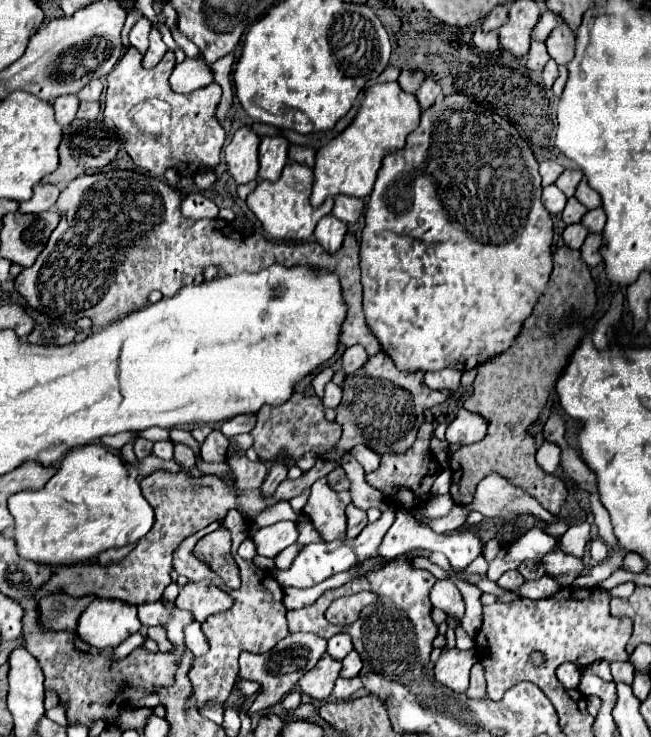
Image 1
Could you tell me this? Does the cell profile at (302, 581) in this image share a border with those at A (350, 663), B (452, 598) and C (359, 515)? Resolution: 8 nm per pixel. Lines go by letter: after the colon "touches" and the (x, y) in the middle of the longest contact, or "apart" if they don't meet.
A: apart
B: apart
C: touches (357, 535)

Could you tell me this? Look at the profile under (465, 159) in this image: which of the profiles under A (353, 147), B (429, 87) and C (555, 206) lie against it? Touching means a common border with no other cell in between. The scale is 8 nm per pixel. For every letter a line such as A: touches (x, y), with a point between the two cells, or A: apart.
A: touches (382, 160)
B: touches (433, 103)
C: touches (544, 205)

